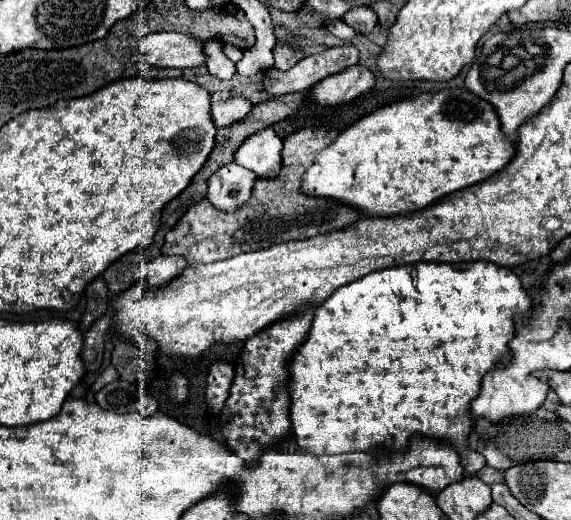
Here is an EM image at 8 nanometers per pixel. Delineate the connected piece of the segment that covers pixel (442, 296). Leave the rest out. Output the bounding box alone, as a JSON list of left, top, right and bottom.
[288,262,532,476]

